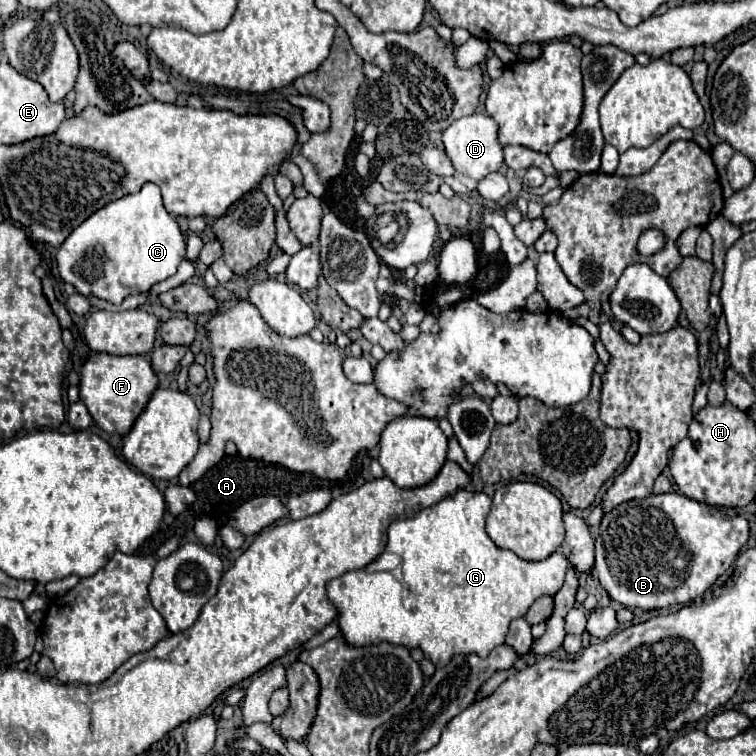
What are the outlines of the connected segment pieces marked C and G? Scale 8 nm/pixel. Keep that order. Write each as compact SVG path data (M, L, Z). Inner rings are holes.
M144 183L138 193L110 201L78 225L60 245L56 263L60 277L72 283L82 295L92 293L120 305L124 297L146 293L154 283L174 275L184 257L184 235L164 209L158 185Z
M460 489L436 505L422 509L416 517L392 521L388 527L388 543L378 559L326 583L326 595L338 611L336 623L344 641L352 647L382 641L408 649L420 647L426 659L440 669L448 665L454 655L474 653L488 657L494 647L504 643L512 619L522 617L538 597L556 595L564 583L568 559L562 553L552 553L544 561L526 561L508 549L496 547L486 533L490 505L492 499L486 493Z

